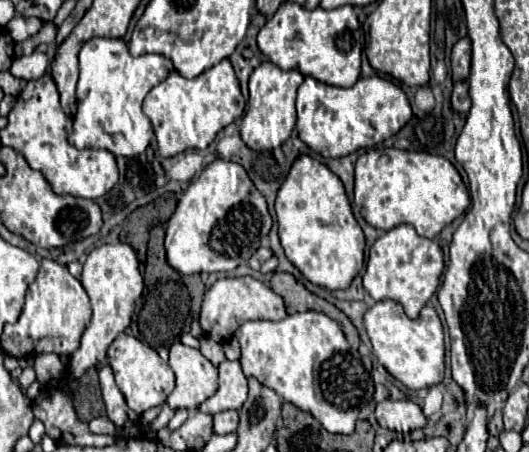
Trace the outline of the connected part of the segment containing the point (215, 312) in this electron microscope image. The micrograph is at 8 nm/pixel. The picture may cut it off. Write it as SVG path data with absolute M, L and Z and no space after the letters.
M224 277L218 279L204 295L202 301L202 313L200 313L200 327L204 335L216 343L226 343L234 331L244 325L250 319L270 319L280 321L286 317L284 301L280 295L276 295L270 287L266 287L262 281L256 281L254 277Z

